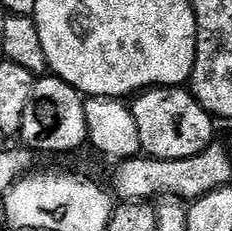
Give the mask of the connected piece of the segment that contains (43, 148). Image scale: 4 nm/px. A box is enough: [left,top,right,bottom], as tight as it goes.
[19,75,89,155]

